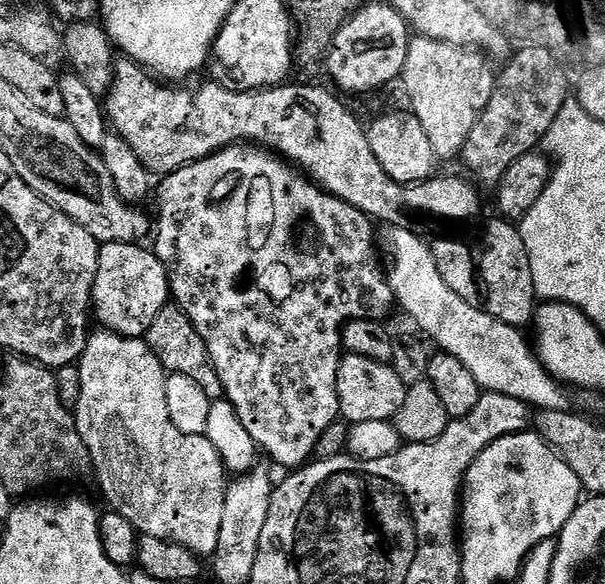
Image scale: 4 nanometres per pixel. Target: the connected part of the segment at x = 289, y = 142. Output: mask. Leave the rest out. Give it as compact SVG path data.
M115 58L114 80L109 95L104 99L106 117L112 131L132 147L151 176L165 177L190 163L223 151L225 147L257 145L277 153L305 172L323 191L360 209L360 213L369 215L371 220L379 224L382 222L383 225L405 228L408 223L406 219L413 215L435 215L438 219L470 219L482 211L482 203L478 200L479 188L469 178L457 179L454 175L438 173L419 183L392 181L392 177L384 173L380 161L376 161L376 153L372 153L364 123L362 127L361 121L337 99L339 96L333 90L330 92L322 87L314 87L318 85L283 85L269 87L266 91L233 91L224 89L213 81L202 83L199 87L186 86L190 85L160 85L159 80L135 59Z

